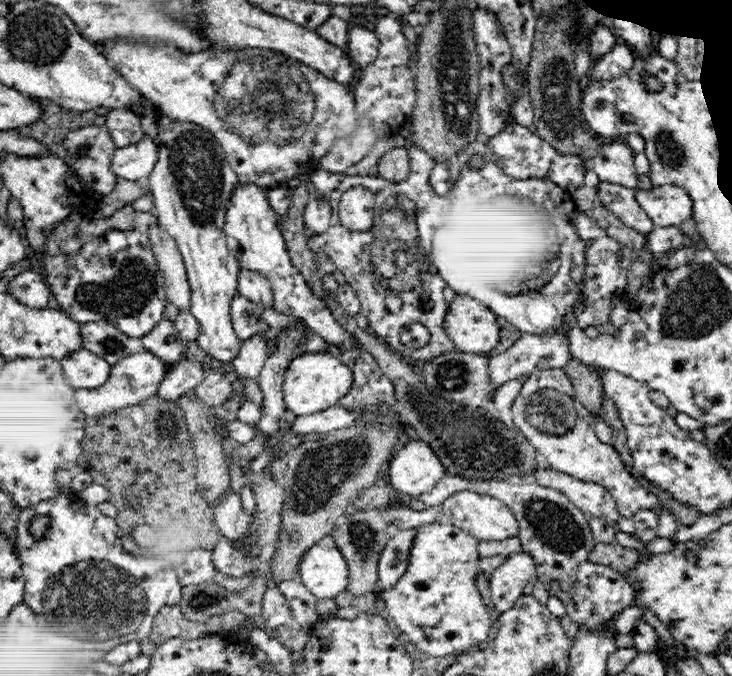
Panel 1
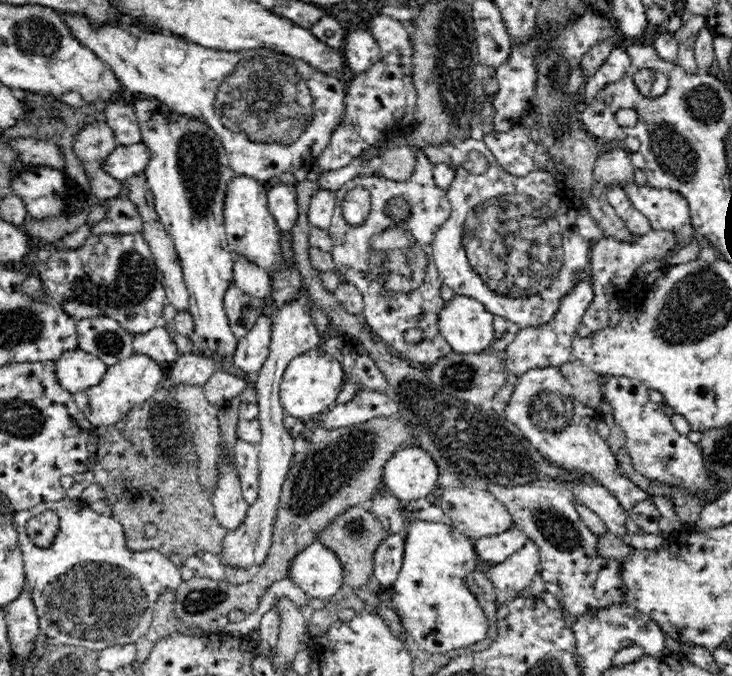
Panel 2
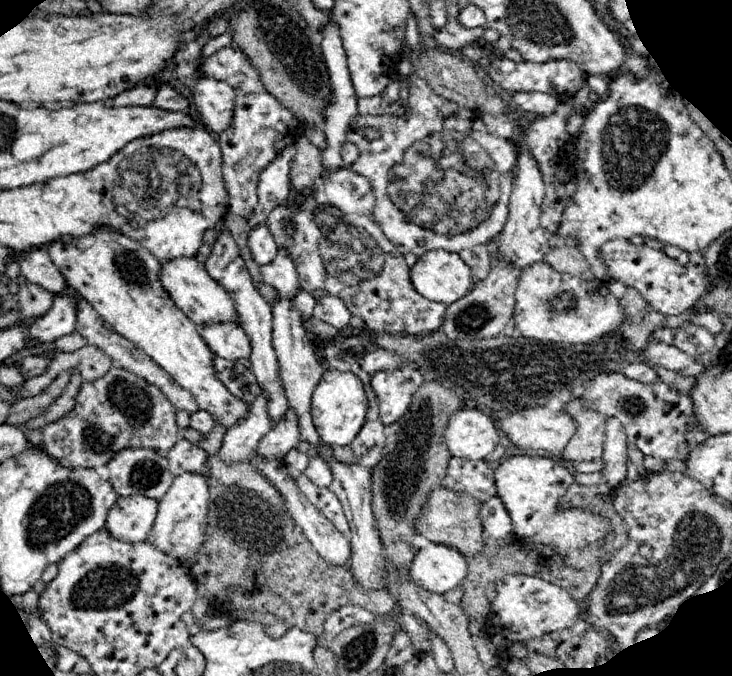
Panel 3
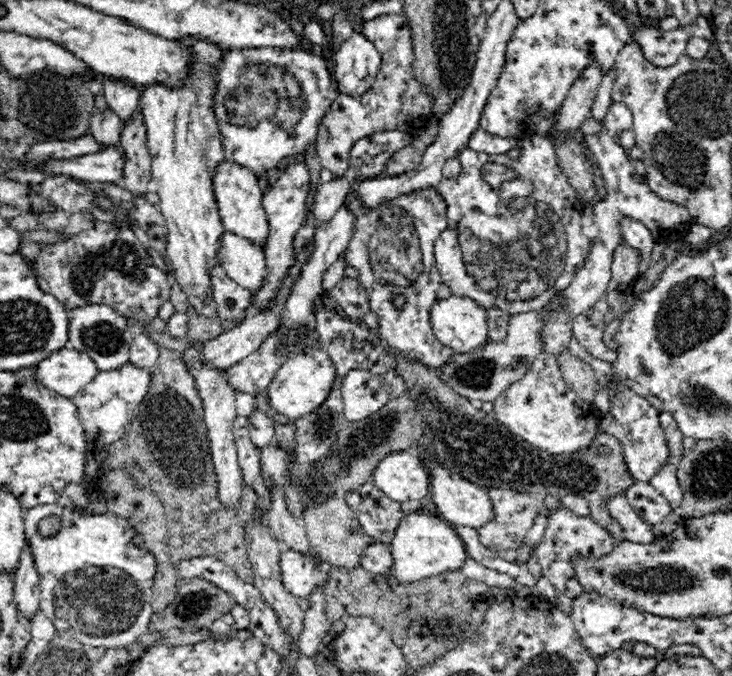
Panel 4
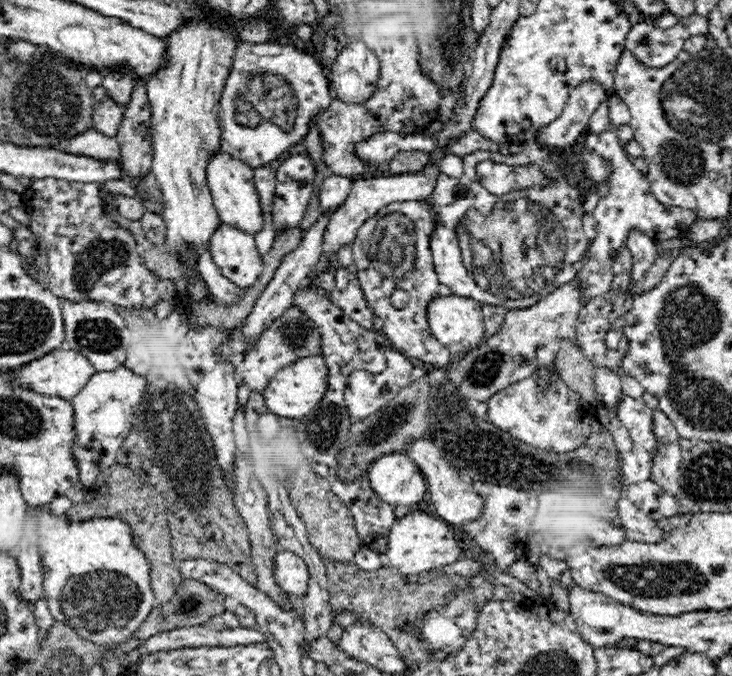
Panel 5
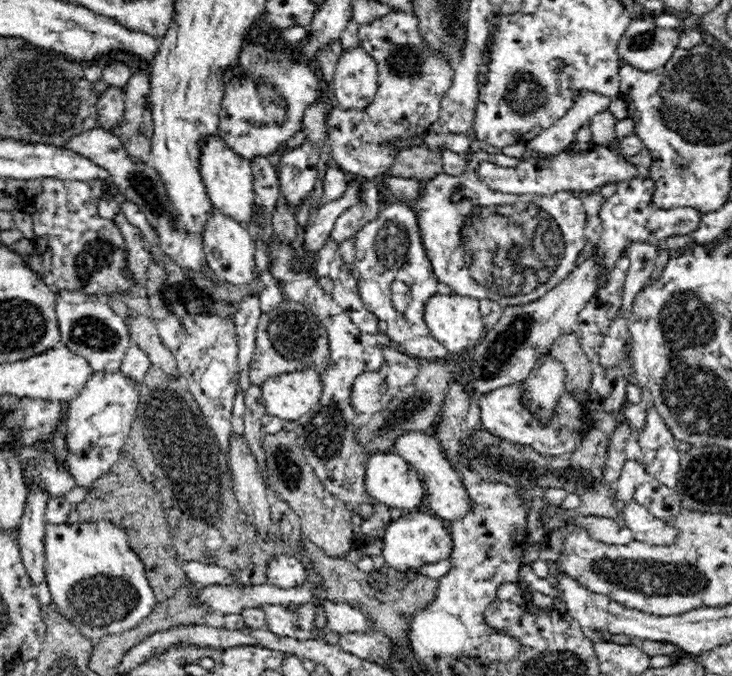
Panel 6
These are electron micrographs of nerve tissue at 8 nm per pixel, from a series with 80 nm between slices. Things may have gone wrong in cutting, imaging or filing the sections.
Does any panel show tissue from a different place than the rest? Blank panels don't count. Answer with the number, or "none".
none

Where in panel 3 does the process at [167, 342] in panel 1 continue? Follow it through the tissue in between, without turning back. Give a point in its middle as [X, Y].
[185, 456]

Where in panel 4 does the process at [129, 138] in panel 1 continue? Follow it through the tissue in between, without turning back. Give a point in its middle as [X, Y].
[124, 99]

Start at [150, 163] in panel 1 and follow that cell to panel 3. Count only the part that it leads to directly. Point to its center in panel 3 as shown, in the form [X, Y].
[61, 321]

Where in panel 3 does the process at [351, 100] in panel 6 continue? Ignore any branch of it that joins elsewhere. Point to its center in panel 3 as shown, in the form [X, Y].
[214, 99]

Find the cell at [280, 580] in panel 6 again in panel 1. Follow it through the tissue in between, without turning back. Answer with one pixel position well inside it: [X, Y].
[325, 572]

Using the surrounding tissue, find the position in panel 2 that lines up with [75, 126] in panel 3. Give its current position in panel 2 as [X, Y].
[226, 6]

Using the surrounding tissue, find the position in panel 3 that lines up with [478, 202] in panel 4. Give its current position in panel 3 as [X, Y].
[392, 164]

